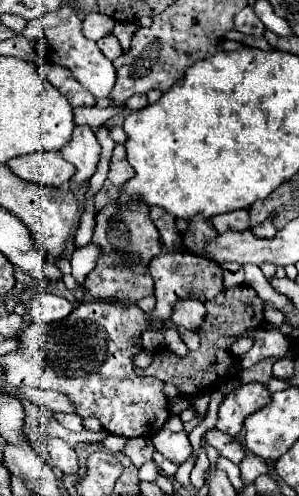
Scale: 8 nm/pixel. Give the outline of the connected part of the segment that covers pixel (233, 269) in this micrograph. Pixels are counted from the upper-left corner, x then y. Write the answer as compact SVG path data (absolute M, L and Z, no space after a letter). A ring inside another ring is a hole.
M226 263L224 267L224 287L234 287L244 283L244 269L236 263Z

